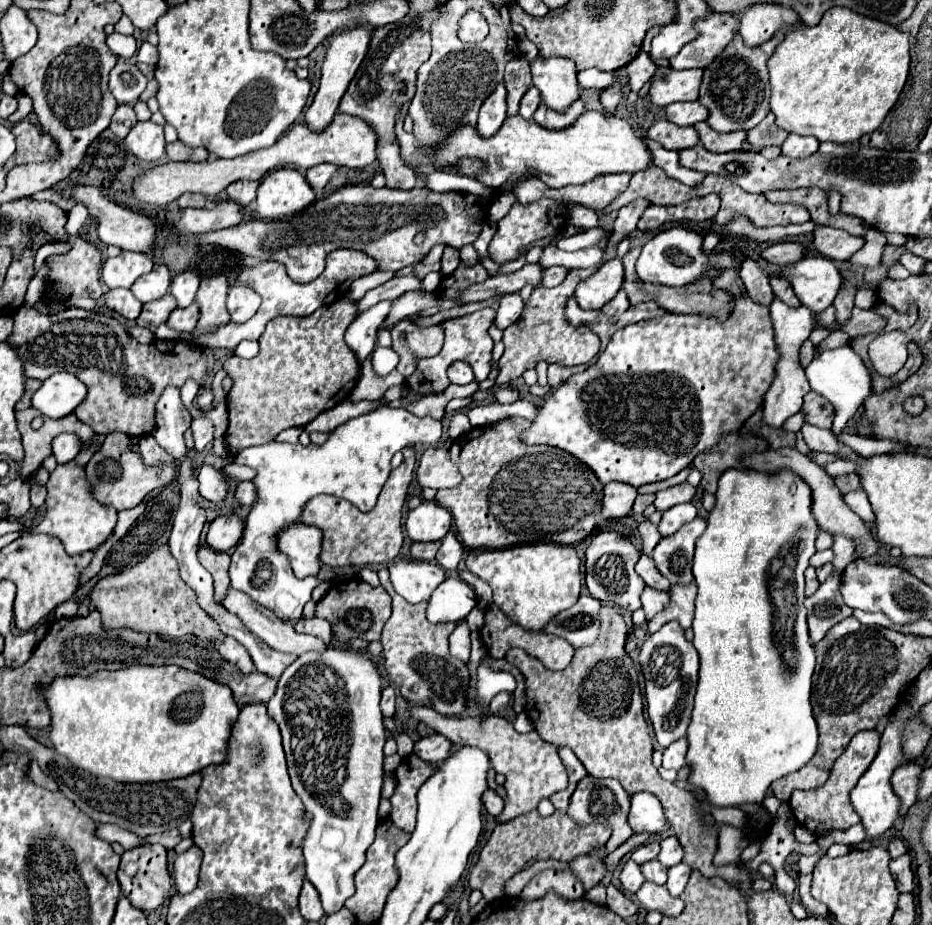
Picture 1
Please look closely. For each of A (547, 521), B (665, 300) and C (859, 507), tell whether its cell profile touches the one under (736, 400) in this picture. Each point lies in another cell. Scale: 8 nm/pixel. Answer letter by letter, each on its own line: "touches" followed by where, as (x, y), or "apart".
A: touches (561, 449)
B: touches (707, 316)
C: apart

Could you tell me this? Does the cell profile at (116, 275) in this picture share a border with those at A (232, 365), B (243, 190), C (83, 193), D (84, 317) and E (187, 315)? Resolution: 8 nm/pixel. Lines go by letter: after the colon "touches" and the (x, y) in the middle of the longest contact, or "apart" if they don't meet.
A: apart
B: apart
C: touches (137, 251)
D: apart
E: apart

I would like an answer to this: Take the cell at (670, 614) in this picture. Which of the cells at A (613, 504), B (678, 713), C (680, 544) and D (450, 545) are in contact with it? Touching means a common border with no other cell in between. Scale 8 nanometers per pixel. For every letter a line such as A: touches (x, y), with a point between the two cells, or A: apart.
A: apart
B: touches (666, 623)
C: touches (683, 584)
D: apart

